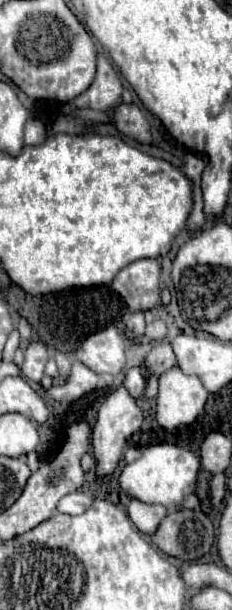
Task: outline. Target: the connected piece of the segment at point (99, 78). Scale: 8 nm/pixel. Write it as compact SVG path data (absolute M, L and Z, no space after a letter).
M100 55L98 57L98 71L96 71L96 77L94 77L92 85L82 95L78 95L72 101L72 105L74 107L88 107L88 109L106 111L106 109L116 107L120 103L120 97L122 97L120 77L114 71L108 57Z

